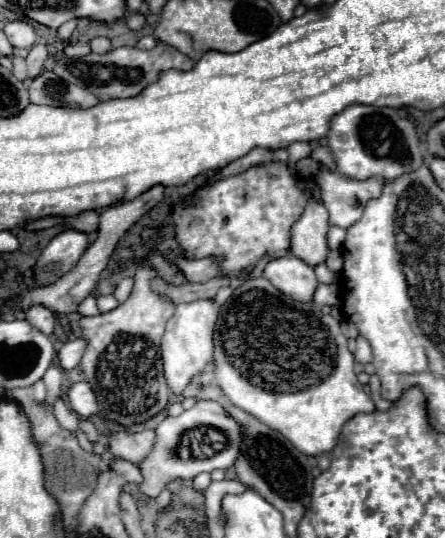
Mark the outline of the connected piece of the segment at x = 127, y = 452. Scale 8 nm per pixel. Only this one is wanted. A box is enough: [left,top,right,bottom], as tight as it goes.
[109,429,155,465]

